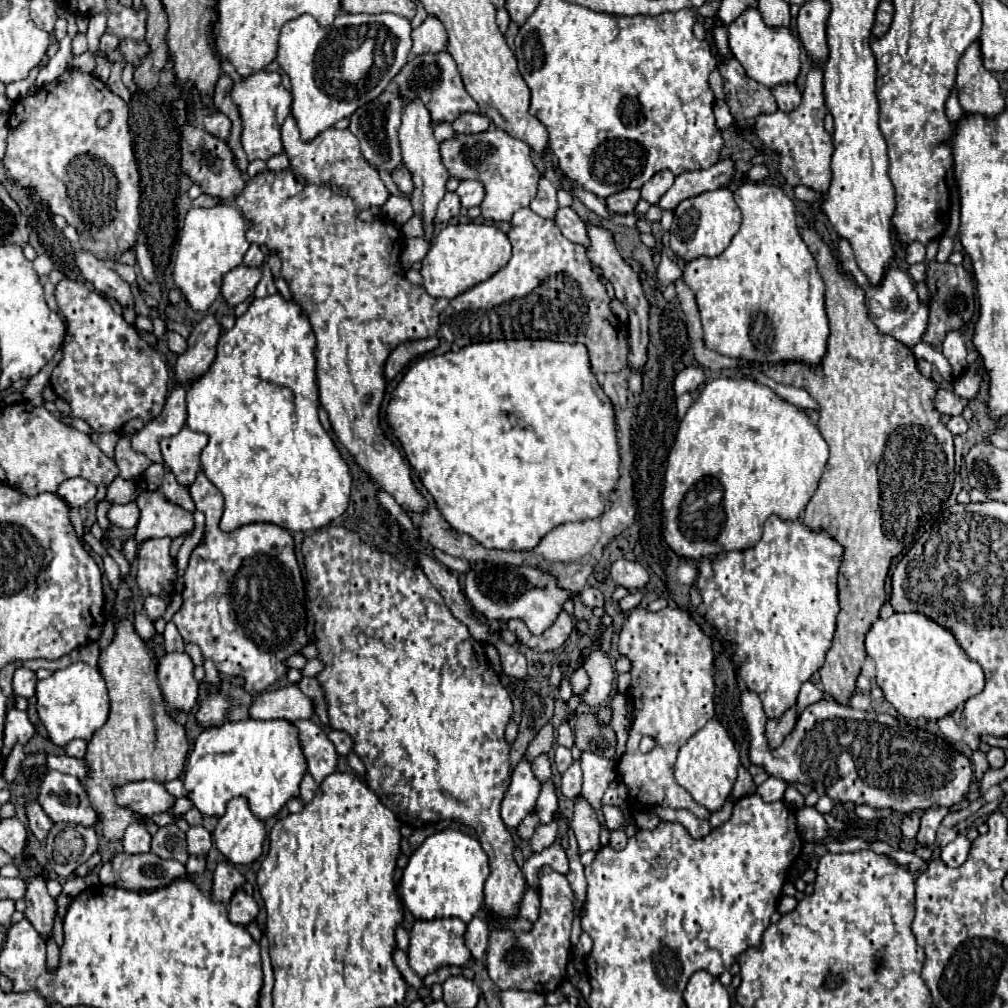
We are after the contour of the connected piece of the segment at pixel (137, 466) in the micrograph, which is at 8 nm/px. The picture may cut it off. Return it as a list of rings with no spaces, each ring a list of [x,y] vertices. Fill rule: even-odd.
[[[124,436],[118,440],[116,444],[116,454],[114,454],[114,460],[120,468],[120,476],[124,480],[130,480],[130,482],[138,482],[144,474],[144,470],[152,464],[150,460],[146,460],[146,456],[134,452],[130,448],[130,440]]]

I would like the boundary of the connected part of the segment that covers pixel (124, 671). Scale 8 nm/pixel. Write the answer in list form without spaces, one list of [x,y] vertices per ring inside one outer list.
[[[122,618],[118,622],[112,642],[100,652],[98,668],[108,686],[110,714],[106,724],[94,732],[88,744],[84,758],[92,772],[84,788],[104,824],[104,838],[108,842],[116,842],[122,840],[128,824],[134,822],[134,816],[128,808],[120,808],[116,804],[112,790],[136,780],[166,782],[178,778],[184,770],[188,740],[184,736],[184,726],[166,714],[162,692],[156,682],[156,668],[130,618]]]

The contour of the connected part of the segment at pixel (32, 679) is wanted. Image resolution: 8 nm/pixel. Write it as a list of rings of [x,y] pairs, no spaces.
[[[18,668],[14,672],[14,692],[16,692],[16,696],[32,698],[36,694],[36,682],[38,682],[38,678],[32,670]]]

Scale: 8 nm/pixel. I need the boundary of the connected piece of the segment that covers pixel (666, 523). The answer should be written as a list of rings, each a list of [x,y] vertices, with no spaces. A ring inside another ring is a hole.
[[[716,378],[704,386],[680,422],[676,442],[668,454],[662,532],[666,544],[684,558],[700,560],[720,550],[744,550],[762,536],[764,522],[776,514],[794,520],[812,498],[828,462],[828,444],[804,408],[784,400],[754,378]]]

